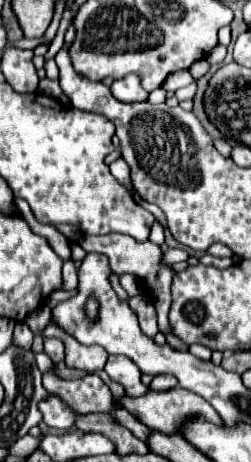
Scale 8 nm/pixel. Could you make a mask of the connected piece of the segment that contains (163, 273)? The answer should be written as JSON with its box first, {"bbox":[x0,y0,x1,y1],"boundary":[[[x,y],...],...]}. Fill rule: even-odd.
{"bbox":[78,233,174,333],"boundary":[[[108,233],[108,235],[100,235],[100,237],[82,237],[82,241],[78,241],[82,245],[84,251],[96,251],[102,253],[110,259],[110,267],[116,273],[130,273],[134,275],[142,287],[144,293],[152,299],[154,307],[156,307],[156,315],[158,315],[158,327],[162,333],[166,333],[166,315],[168,315],[168,307],[170,307],[170,283],[174,277],[174,269],[170,265],[166,265],[162,261],[162,249],[150,241],[144,243],[136,243],[132,237],[122,235],[122,233]]]}

